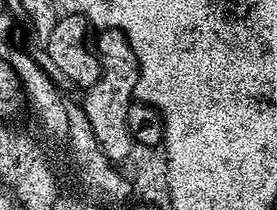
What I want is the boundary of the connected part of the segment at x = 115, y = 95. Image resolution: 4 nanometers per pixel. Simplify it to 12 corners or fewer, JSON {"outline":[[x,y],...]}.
{"outline":[[101,29],[98,82],[82,107],[108,160],[133,145],[127,114],[140,67],[120,30]]}

